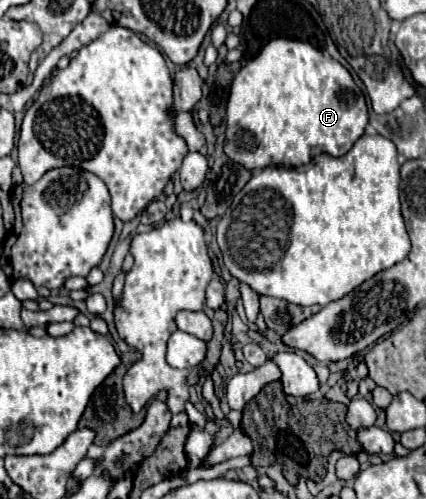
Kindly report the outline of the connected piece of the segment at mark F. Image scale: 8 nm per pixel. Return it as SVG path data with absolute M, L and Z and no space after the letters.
M272 39L270 43L266 43L266 47L260 51L258 57L254 57L248 65L244 65L238 75L234 77L232 81L232 87L230 87L230 99L228 99L228 105L226 105L226 143L224 143L224 151L226 155L248 167L248 169L264 169L268 165L306 165L314 155L320 155L320 153L328 153L332 157L340 157L340 155L346 155L352 145L356 143L356 139L360 139L364 135L364 127L368 123L368 109L366 109L366 101L364 101L364 95L362 91L356 87L352 75L348 73L346 67L342 67L336 59L332 59L328 53L312 47L310 43L304 43L304 41L292 41L292 39Z

